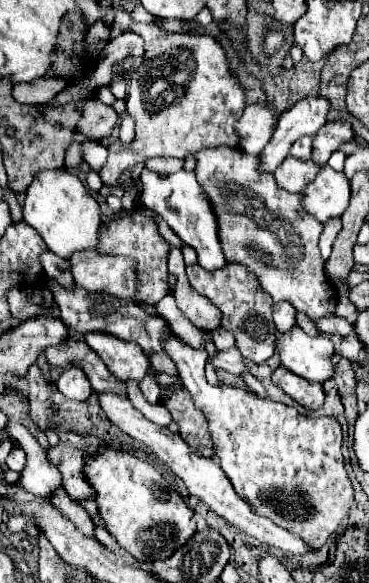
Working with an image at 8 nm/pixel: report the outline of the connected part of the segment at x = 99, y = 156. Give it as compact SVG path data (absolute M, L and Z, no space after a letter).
M87 144L85 150L83 150L83 158L85 162L95 170L99 172L99 168L103 168L103 164L107 162L107 146L101 146L101 144Z

